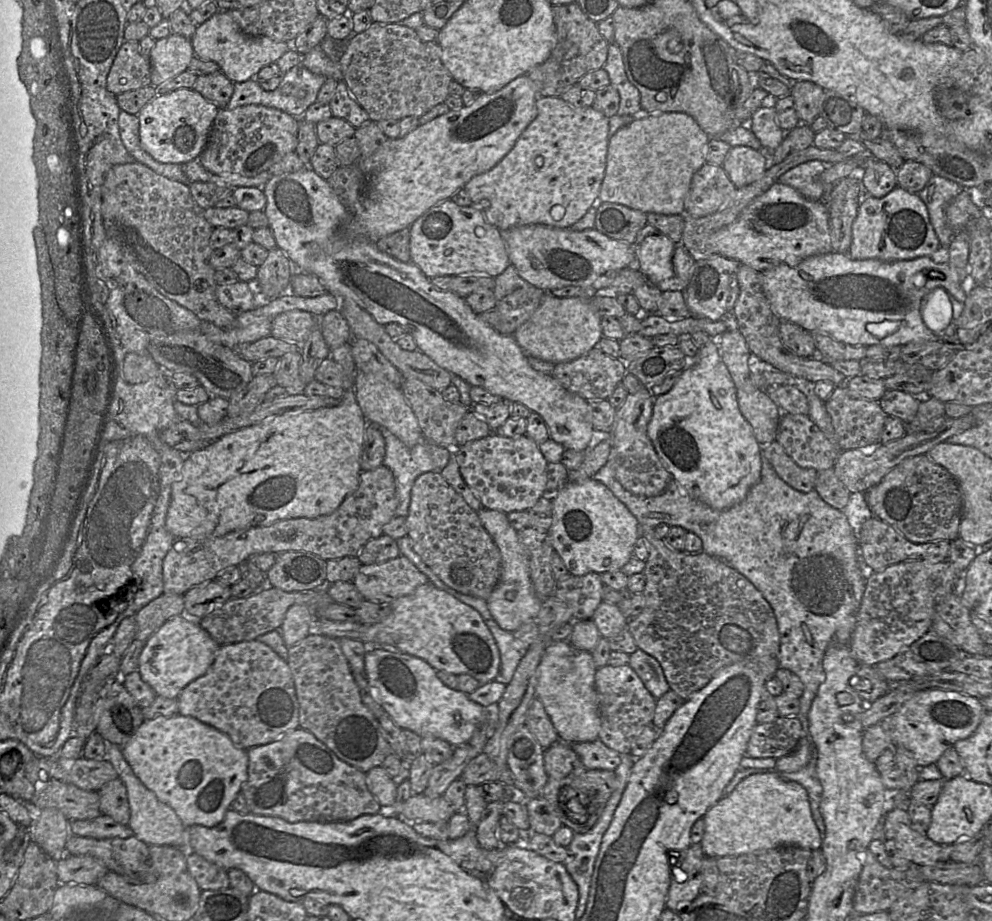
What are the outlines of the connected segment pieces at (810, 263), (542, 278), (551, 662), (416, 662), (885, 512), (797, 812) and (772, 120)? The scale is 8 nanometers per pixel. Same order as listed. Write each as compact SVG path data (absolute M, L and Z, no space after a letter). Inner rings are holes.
M832 251L830 253L808 257L795 267L791 267L785 263L782 263L772 269L765 270L762 273L763 292L767 297L773 312L781 320L796 323L803 329L808 330L810 332L820 332L827 334L838 341L850 345L865 347L876 344L885 347L890 347L890 346L904 346L911 342L912 343L943 342L943 339L941 337L937 336L937 334L935 334L928 328L922 317L922 300L930 291L932 291L935 288L943 288L948 292L948 294L950 295L950 299L953 303L954 311L953 317L957 318L961 314L963 303L967 298L968 285L963 284L960 281L958 275L956 274L956 272L953 270L949 263L937 263L932 259L932 257L929 256L918 257L911 260L884 262L877 259L853 260L849 257L848 254ZM930 271L937 271L942 273L942 278L938 277L931 278L929 274Z
M531 224L500 232L506 243L510 264L515 266L519 276L546 292L566 286L593 287L597 291L607 289L611 286L617 274L622 269L632 266L636 260L633 244L610 238L595 228L574 231L570 228Z
M569 640L553 641L545 649L537 668L535 697L543 703L559 741L572 744L598 739L601 719L595 690L597 669L591 652L575 648Z
M377 648L365 654L365 675L380 704L397 726L415 732L421 738L442 739L453 747L468 742L478 726L491 719L491 710L469 699L468 694L447 687L436 675L437 671L424 660L400 651Z
M927 454L903 460L882 481L865 492L874 517L895 527L913 543L959 538L963 498L955 478Z
M772 771L744 778L729 795L723 796L706 812L703 820L704 834L700 845L704 855L709 858L739 856L779 846L798 846L812 851L821 848L822 837L813 819L806 789Z
M759 107L752 115L748 126L760 141L761 150L766 153L776 150L787 133L780 128L774 107Z

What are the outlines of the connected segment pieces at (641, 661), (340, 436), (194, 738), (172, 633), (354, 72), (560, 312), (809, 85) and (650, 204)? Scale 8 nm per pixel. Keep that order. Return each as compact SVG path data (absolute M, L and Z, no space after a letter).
M637 649L630 655L629 666L656 700L670 690L658 661L641 649Z
M348 389L337 406L318 408L312 411L289 411L276 415L255 425L226 434L210 445L187 454L181 470L181 478L172 484L171 500L165 519L166 529L177 539L206 539L222 536L235 530L269 526L280 520L316 518L333 513L359 486L362 472L360 458L364 445L365 428L368 423L356 401L354 389Z
M176 714L145 720L134 736L120 747L137 778L170 806L186 827L218 825L248 778L247 750L234 745L225 733L190 716Z
M176 615L146 641L139 656L137 671L157 696L174 699L189 683L207 672L219 647L197 620Z
M400 23L372 24L359 34L352 34L347 40L338 59L342 80L346 83L352 97L368 113L370 120L395 119L407 116L420 118L434 106L445 102L449 94L449 85L453 80L442 61L442 49L438 43L421 40L416 30Z
M545 293L538 309L513 335L527 356L556 365L577 359L598 345L603 337L601 318L594 310L592 299L560 298Z
M796 81L791 95L800 123L810 125L820 114L824 89L811 81Z
M684 112L650 113L620 128L608 142L605 176L599 198L603 203L617 203L644 213L685 215L685 200L692 177L705 163L705 148L710 136L696 120Z

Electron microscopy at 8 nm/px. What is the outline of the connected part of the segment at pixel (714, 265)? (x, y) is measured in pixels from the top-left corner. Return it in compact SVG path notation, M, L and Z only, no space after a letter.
M721 255L695 261L692 276L683 291L691 315L718 321L732 312L740 292L737 279L739 265L738 261Z

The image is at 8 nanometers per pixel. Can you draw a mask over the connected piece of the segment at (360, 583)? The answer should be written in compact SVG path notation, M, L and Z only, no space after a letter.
M402 555L380 564L362 564L352 580L365 600L390 605L429 582L427 576Z

